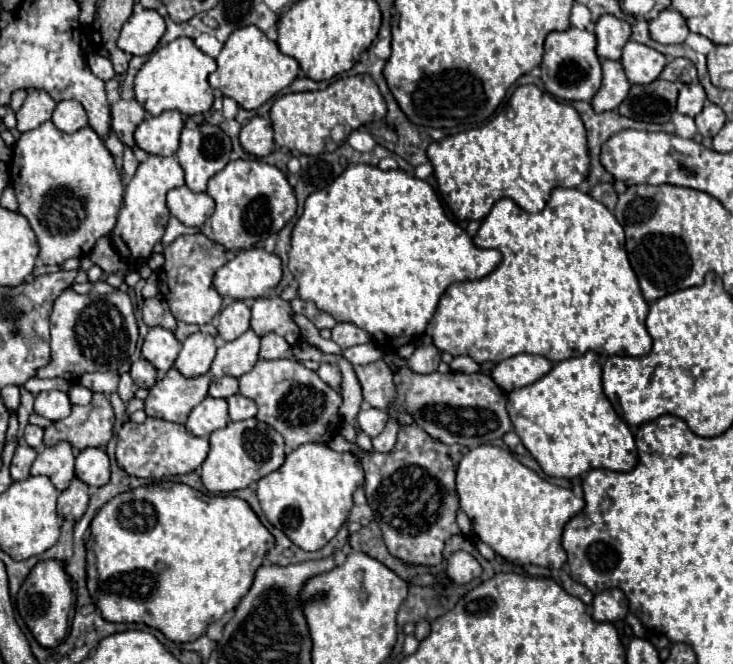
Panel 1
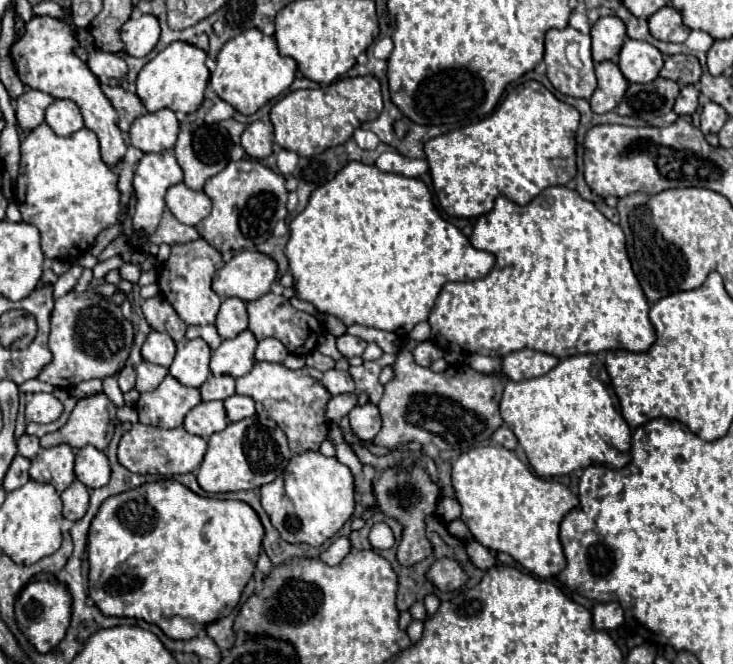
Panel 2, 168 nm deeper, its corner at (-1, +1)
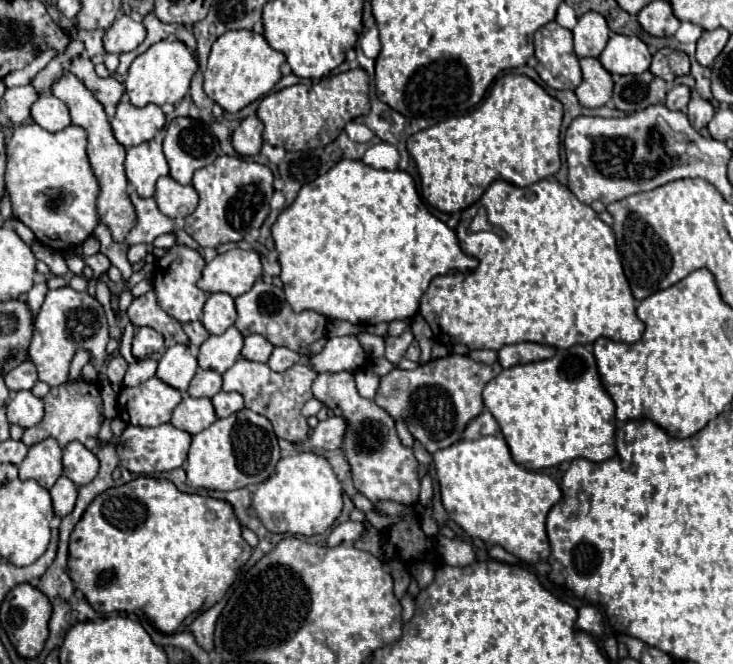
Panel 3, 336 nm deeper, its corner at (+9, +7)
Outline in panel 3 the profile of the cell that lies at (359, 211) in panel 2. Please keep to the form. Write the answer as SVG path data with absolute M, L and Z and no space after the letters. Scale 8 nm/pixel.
M341 159L325 175L303 185L297 199L279 213L271 231L273 241L277 239L281 281L289 305L295 311L311 309L353 325L411 319L417 315L421 295L433 277L469 273L479 265L461 249L455 231L427 211L409 173L377 171L353 159Z

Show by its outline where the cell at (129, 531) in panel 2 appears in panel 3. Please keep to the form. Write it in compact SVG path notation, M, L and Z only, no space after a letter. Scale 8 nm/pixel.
M137 477L93 499L71 533L67 567L75 587L83 591L95 611L135 613L149 617L159 631L173 633L181 623L187 626L179 630L189 628L195 619L191 613L199 614L223 599L249 555L251 547L241 537L241 523L227 501L181 493L167 479Z

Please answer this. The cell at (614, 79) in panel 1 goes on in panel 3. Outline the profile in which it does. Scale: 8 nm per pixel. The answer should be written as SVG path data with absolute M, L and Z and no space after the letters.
M581 59L583 83L575 89L575 95L583 107L603 107L611 99L613 77L601 65L599 59Z

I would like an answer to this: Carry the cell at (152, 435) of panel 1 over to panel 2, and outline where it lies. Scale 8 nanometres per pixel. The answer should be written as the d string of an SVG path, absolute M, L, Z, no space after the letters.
M135 423L133 429L121 437L119 463L127 467L131 473L141 473L141 475L149 473L149 475L169 477L177 473L191 473L193 469L197 469L199 463L203 461L205 451L207 451L207 441L187 433L183 427L175 427L167 431L161 427Z

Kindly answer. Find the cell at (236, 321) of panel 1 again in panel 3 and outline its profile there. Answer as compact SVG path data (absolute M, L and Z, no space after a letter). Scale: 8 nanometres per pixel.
M211 293L201 317L203 327L213 335L221 335L225 333L227 327L235 323L235 319L237 319L237 311L233 305L233 297L227 293Z

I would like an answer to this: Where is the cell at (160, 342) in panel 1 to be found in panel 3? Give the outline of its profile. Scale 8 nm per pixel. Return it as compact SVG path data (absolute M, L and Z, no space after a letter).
M139 327L133 337L133 357L151 357L163 349L163 337L155 329Z

